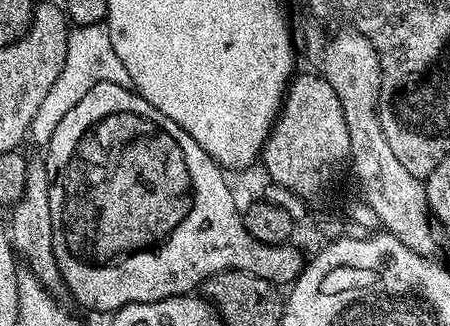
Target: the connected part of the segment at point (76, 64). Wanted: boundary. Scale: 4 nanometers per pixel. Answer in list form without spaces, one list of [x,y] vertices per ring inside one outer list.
[[[103,24],[88,25],[85,29],[78,29],[73,32],[72,38],[68,41],[68,57],[64,61],[64,69],[60,69],[60,77],[56,77],[56,85],[48,89],[48,97],[44,97],[43,103],[38,110],[37,122],[42,123],[43,132],[49,133],[60,125],[60,117],[80,101],[88,89],[92,89],[101,83],[111,83],[121,87],[130,87],[128,69],[124,69],[124,61],[116,57],[116,49],[112,49],[110,31]]]

